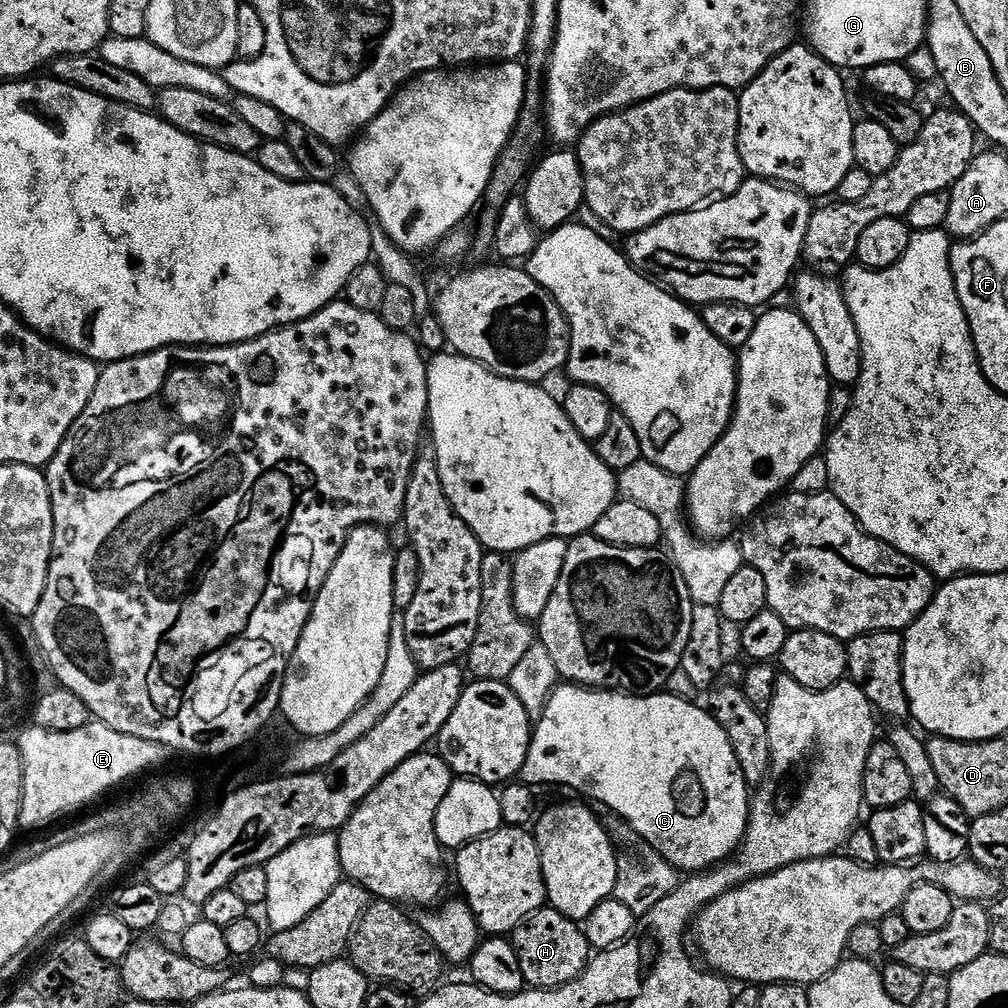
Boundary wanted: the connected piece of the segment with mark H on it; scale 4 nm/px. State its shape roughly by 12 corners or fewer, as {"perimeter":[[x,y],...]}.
{"perimeter":[[551,906],[511,933],[524,983],[560,988],[590,959],[583,927]]}

